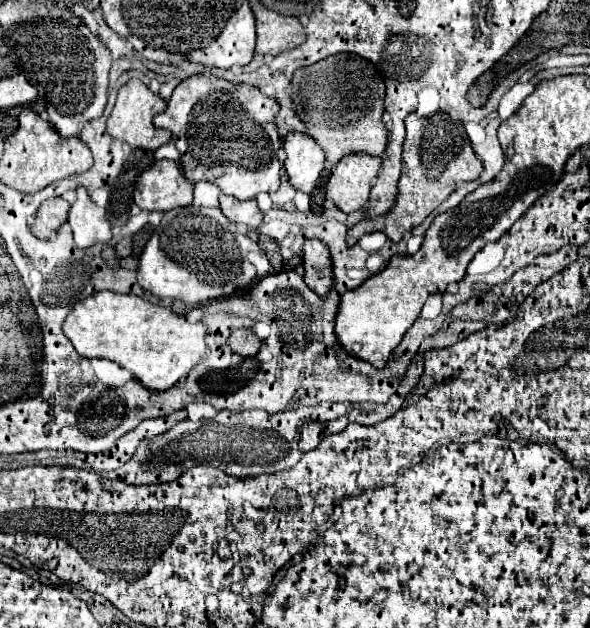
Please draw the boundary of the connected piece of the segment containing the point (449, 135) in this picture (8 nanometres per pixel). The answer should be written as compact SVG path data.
M413 114L413 122L407 122L407 136L403 144L403 172L399 178L397 202L389 214L375 220L361 220L357 226L349 228L349 246L357 244L359 238L367 232L379 230L389 236L389 240L399 242L405 232L419 226L449 194L463 182L477 180L483 166L475 156L467 132L459 120L453 120L449 114L435 114L429 118L419 118Z

